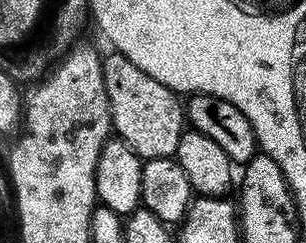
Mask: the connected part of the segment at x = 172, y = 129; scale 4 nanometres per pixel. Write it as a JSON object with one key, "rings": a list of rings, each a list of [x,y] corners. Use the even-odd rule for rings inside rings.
{"rings":[[[113,50],[107,53],[102,56],[102,73],[113,135],[123,140],[143,161],[173,157],[184,131],[184,104],[179,93],[156,82],[152,74],[144,74],[144,70],[128,62],[124,54]]]}

